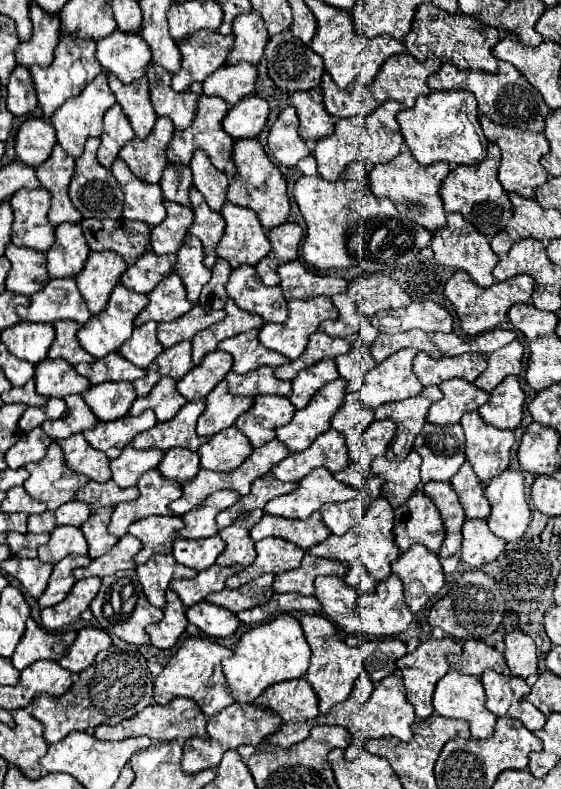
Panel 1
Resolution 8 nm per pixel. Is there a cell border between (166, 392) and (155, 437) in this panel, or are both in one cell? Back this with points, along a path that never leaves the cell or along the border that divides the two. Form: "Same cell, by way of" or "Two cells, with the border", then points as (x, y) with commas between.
Two cells, with the border (157, 423), (169, 422), (180, 411), (180, 408), (186, 405), (187, 401)

